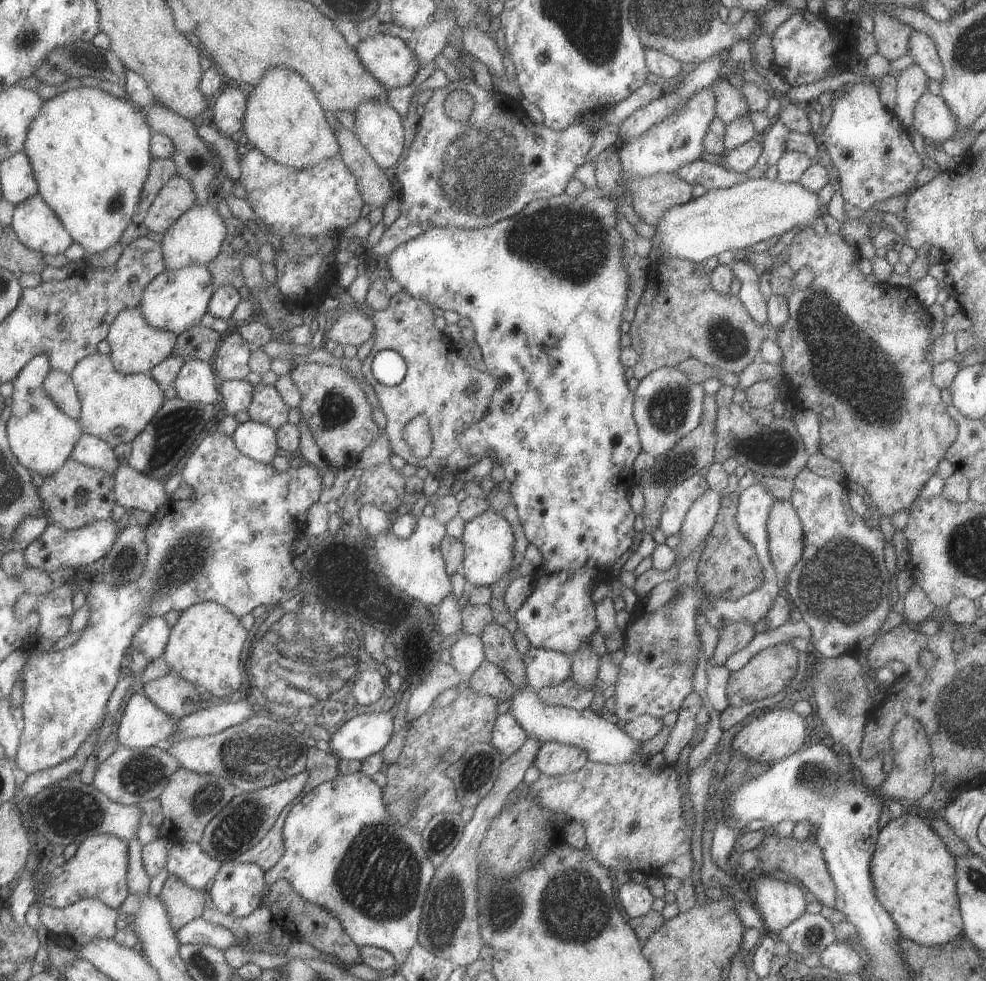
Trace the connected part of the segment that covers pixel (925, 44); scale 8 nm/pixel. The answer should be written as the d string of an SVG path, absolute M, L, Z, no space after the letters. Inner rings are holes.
M912 30L908 38L908 52L918 67L924 70L924 73L935 80L942 81L942 66L938 57L934 42L923 31Z

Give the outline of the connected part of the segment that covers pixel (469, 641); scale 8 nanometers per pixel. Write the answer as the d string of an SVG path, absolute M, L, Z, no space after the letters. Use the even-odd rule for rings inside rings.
M464 634L449 651L451 666L467 679L487 660L484 642L477 635Z

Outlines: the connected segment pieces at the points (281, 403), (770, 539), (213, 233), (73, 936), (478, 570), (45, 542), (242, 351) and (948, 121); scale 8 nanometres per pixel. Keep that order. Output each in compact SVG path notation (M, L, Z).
M257 383L254 397L248 408L249 417L257 422L267 423L274 429L289 422L290 406L281 396L276 385Z
M773 501L769 507L766 529L768 553L778 585L783 590L786 574L801 556L804 539L799 517L790 501Z
M212 194L211 202L205 206L197 202L191 210L188 210L177 220L175 225L164 233L162 247L167 271L181 270L183 267L191 265L208 265L217 258L221 252L221 244L225 242L227 236L225 219L223 220L217 212L217 200L216 195Z
M86 898L65 908L55 908L41 904L40 909L42 924L47 928L49 935L55 941L67 945L79 954L90 942L97 939L113 940L118 933L117 922L121 918L119 911L118 909L112 909L101 899Z
M489 510L476 516L465 524L461 538L466 548L462 574L466 586L492 587L512 570L514 565L513 530L508 519L504 519L496 512Z
M113 521L94 522L92 525L68 531L57 523L50 523L41 538L24 550L26 561L29 567L48 573L68 567L85 571L97 567L103 561L121 532L117 532L117 526Z
M237 330L226 335L215 358L219 381L244 379L251 372L250 358L254 347Z
M923 92L913 107L911 128L924 139L939 141L941 144L949 138L955 138L959 127L949 112L941 95Z

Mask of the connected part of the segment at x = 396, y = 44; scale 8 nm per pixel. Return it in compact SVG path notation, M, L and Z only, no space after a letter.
M381 33L361 40L354 48L373 76L387 89L409 86L420 68L418 56L405 40Z

